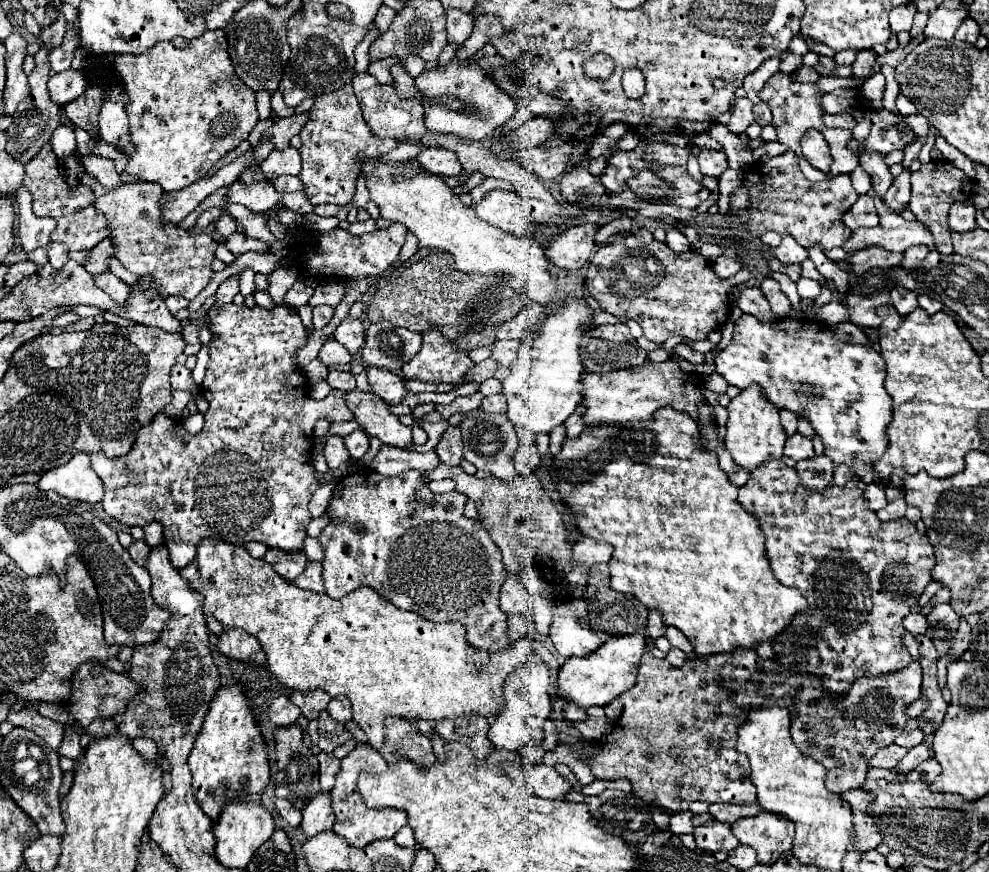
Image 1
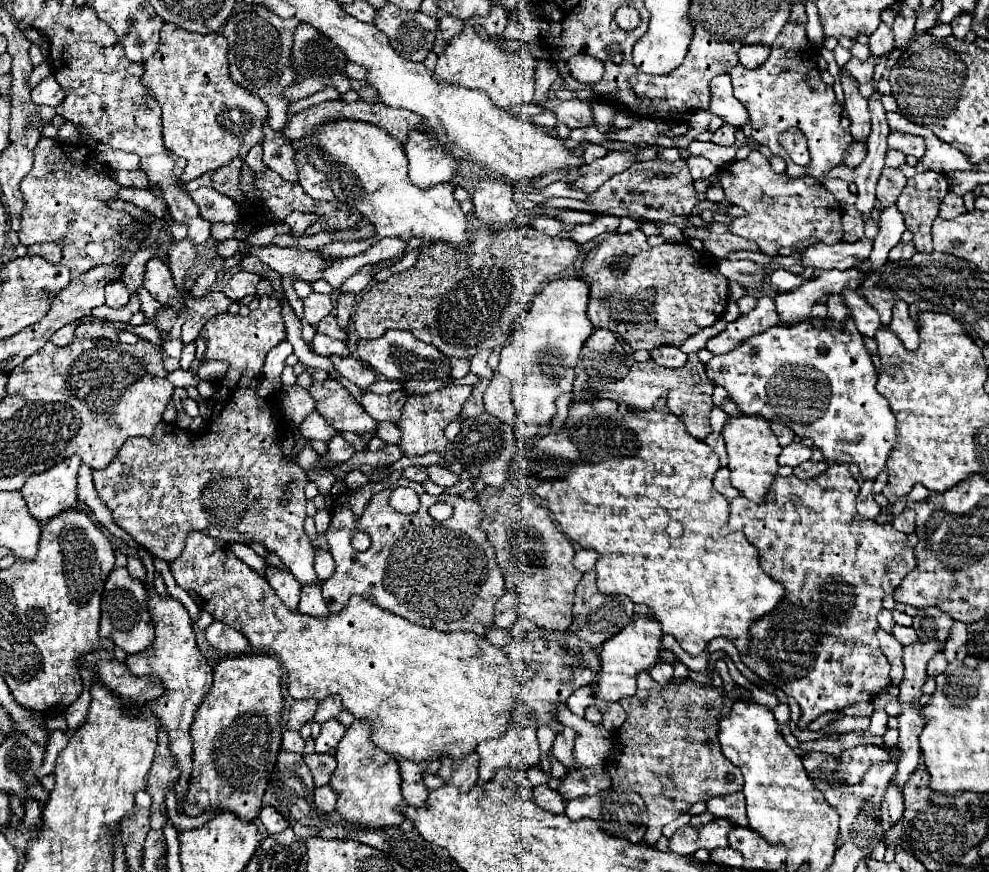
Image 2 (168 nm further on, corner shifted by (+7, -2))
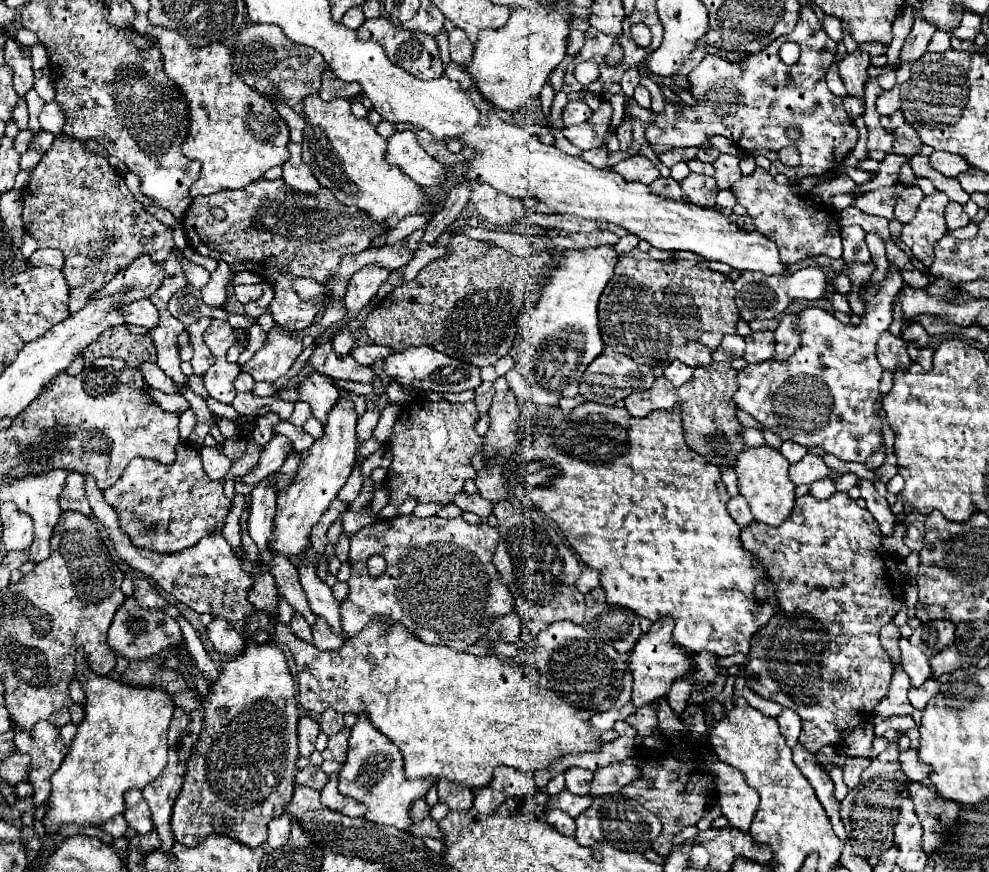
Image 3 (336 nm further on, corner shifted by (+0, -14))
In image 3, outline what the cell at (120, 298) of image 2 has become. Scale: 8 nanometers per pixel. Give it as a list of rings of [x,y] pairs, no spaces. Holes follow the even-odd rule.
[[[136,300],[122,308],[126,324],[136,324],[144,328],[152,328],[158,324],[158,310],[150,300]]]

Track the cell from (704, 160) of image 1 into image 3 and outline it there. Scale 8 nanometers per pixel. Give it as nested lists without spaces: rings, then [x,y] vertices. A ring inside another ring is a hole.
[[[690,174],[680,182],[682,190],[686,192],[686,196],[698,204],[698,206],[714,206],[716,204],[716,192],[718,192],[718,184],[712,176],[704,176],[704,174]]]

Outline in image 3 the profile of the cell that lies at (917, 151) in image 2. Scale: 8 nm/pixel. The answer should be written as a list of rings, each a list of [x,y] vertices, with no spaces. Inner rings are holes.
[[[932,152],[930,166],[944,176],[958,176],[960,172],[966,172],[970,168],[970,164],[962,156],[950,152]]]

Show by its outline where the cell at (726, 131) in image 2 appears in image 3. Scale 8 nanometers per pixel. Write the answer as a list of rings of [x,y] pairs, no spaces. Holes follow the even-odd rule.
[[[720,154],[718,160],[714,160],[714,168],[716,168],[714,178],[720,188],[732,188],[732,184],[742,176],[738,156],[734,154]]]

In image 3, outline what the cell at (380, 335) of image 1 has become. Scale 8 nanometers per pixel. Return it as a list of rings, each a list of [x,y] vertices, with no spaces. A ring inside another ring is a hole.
[[[408,346],[402,352],[388,354],[382,360],[382,368],[398,384],[412,386],[412,388],[426,390],[426,392],[432,390],[432,392],[454,392],[456,394],[456,392],[464,392],[464,390],[474,390],[482,384],[480,382],[480,368],[466,364],[466,362],[460,362],[456,358],[444,356],[430,346]]]

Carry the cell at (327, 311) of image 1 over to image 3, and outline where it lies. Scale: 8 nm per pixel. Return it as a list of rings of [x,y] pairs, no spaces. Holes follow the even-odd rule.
[[[370,344],[370,346],[356,346],[350,354],[352,354],[352,358],[354,358],[358,364],[362,364],[362,366],[370,366],[372,362],[382,360],[388,352],[392,352],[392,350],[388,350],[388,348],[384,348],[384,346]]]

